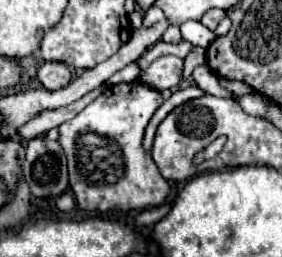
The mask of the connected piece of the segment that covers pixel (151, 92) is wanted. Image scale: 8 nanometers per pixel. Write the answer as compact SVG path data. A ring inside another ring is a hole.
M120 83L106 87L80 115L60 125L58 141L68 159L70 187L84 211L140 211L164 203L168 181L142 149L146 123L162 103L162 95L144 83Z

